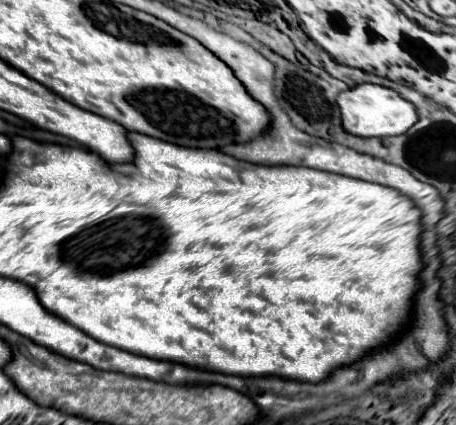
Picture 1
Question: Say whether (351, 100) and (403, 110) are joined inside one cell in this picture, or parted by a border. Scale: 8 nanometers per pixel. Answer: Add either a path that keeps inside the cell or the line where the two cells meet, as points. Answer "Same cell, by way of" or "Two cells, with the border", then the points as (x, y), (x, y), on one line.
Same cell, by way of (375, 110)

